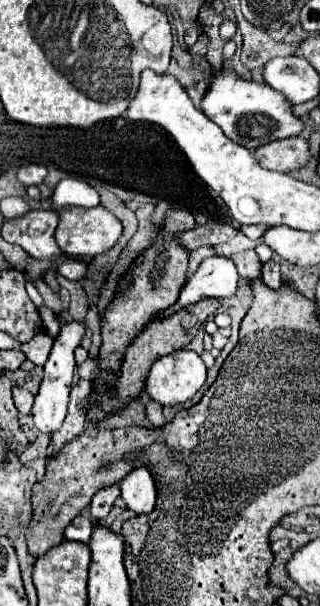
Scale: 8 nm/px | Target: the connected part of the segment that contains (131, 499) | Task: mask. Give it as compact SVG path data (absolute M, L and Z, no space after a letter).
M136 468L132 470L122 482L122 500L126 506L136 512L136 514L150 514L154 510L156 502L156 486L146 468Z

